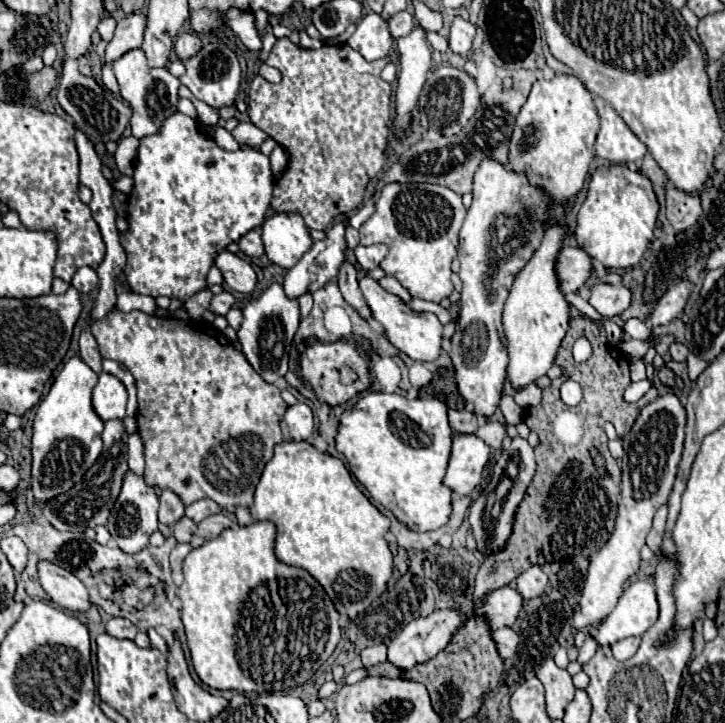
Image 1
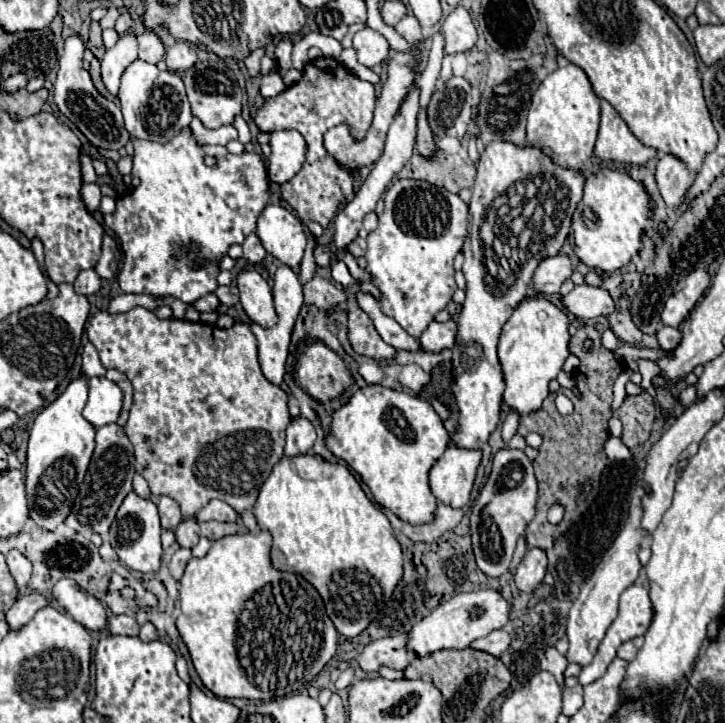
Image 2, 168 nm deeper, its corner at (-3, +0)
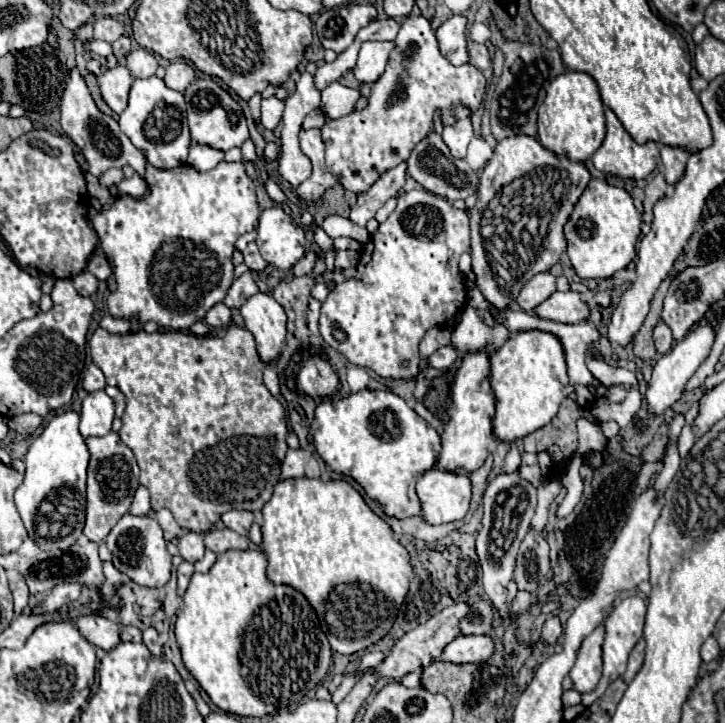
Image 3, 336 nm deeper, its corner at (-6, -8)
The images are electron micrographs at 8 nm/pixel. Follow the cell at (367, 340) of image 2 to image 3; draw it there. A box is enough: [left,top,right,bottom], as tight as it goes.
[320,190,470,380]

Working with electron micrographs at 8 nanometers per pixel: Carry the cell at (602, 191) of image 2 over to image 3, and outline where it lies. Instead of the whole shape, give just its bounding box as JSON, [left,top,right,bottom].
[564,178,642,278]

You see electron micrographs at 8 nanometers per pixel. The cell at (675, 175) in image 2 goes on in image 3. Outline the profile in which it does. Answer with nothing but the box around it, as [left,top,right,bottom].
[660,146,688,184]

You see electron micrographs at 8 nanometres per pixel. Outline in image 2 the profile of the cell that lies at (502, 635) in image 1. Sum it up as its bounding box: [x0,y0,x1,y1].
[471,630,511,656]

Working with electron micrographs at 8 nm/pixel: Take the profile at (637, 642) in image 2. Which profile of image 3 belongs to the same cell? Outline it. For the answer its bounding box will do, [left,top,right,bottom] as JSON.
[622,638,646,684]

